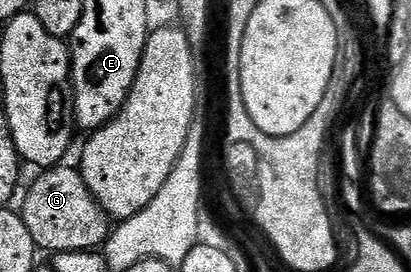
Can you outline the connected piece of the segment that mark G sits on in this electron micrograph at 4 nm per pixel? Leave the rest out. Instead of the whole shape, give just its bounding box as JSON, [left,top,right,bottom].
[19,164,111,255]

